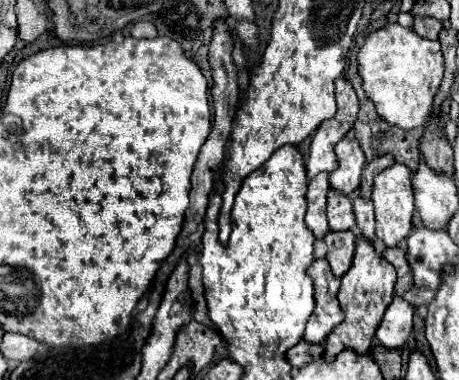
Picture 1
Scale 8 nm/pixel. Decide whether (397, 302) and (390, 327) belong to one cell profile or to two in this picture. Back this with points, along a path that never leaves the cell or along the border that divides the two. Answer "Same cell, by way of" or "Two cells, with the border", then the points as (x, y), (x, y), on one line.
Same cell, by way of (392, 326)

